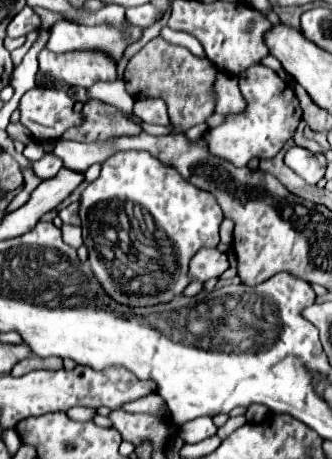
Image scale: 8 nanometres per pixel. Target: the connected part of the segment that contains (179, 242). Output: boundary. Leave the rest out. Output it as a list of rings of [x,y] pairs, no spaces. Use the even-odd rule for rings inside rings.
[[[127,151],[109,157],[101,169],[101,177],[83,191],[79,217],[83,221],[83,241],[89,249],[89,263],[103,291],[109,293],[117,303],[127,303],[129,307],[145,307],[169,303],[173,297],[183,295],[187,287],[187,265],[189,259],[201,247],[219,245],[219,225],[223,221],[223,211],[217,207],[217,199],[207,191],[195,189],[185,183],[177,171],[161,165],[147,151]],[[137,229],[145,229],[147,245],[137,237]]]

